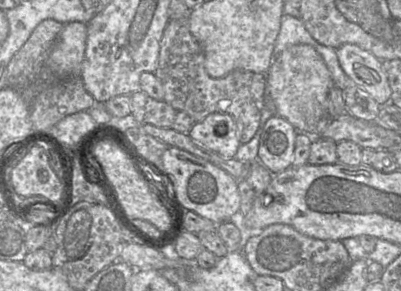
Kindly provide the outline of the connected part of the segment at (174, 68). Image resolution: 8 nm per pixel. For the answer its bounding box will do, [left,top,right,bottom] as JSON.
[154,18,267,144]

